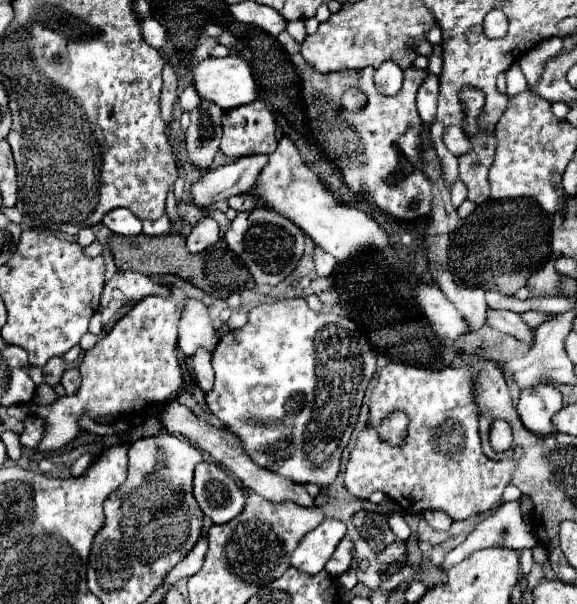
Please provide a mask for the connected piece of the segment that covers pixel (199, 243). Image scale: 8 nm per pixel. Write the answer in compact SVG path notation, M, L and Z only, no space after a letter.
M204 219L186 237L186 247L188 247L190 253L200 253L206 247L214 245L218 239L220 239L220 235L218 235L218 223L214 219Z

